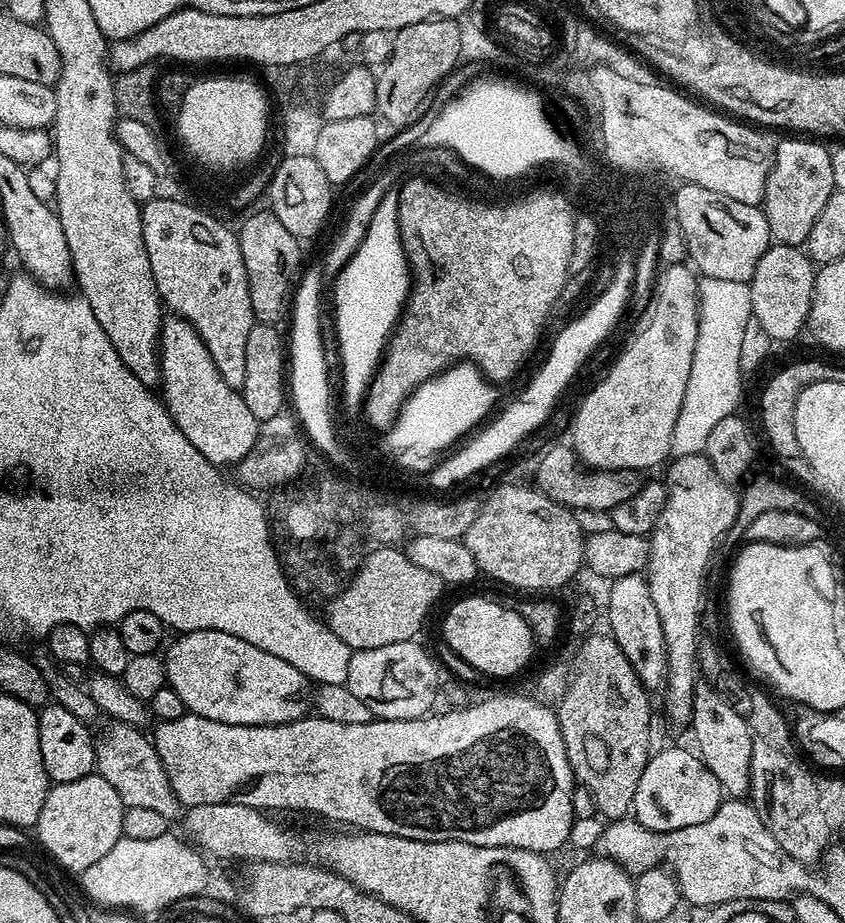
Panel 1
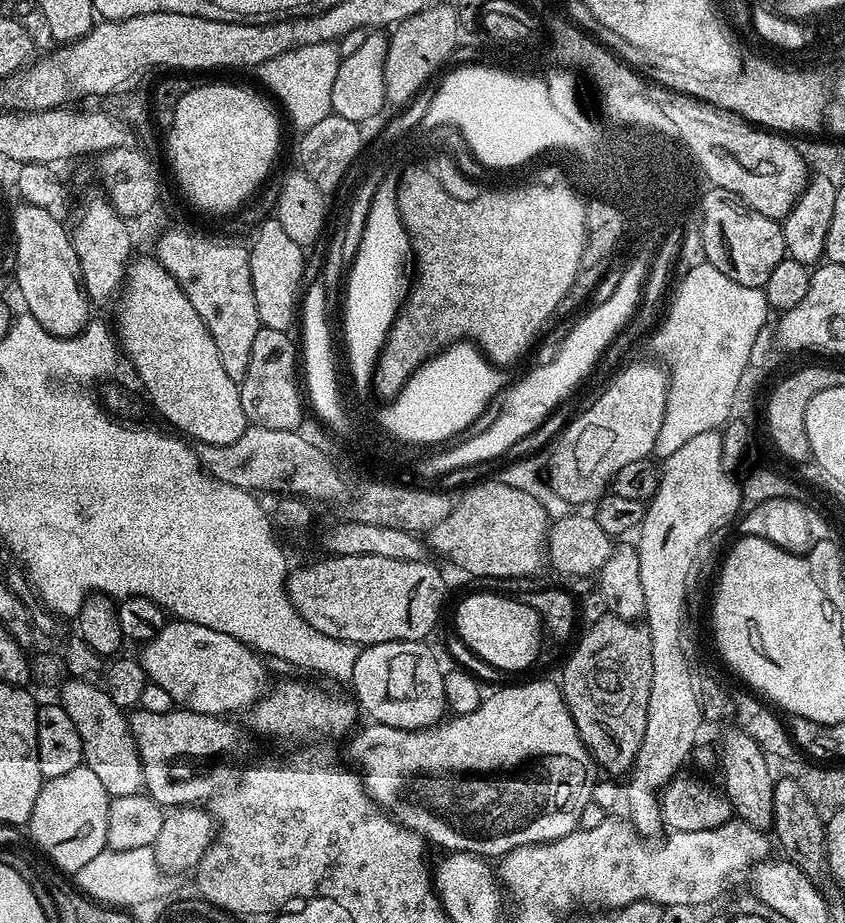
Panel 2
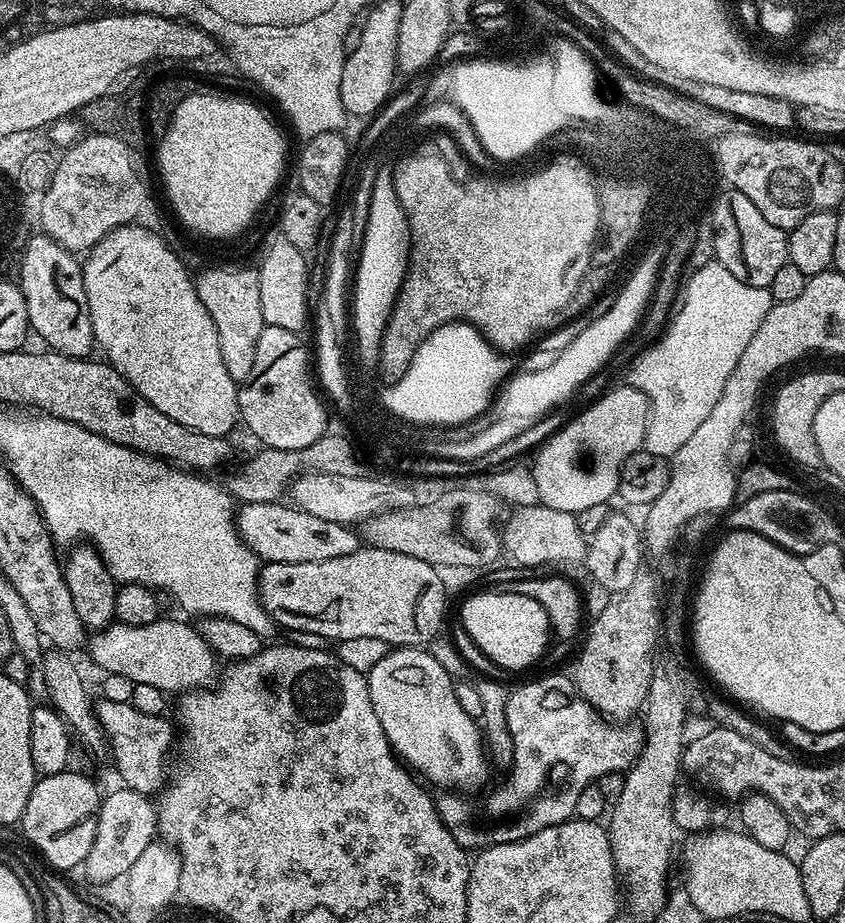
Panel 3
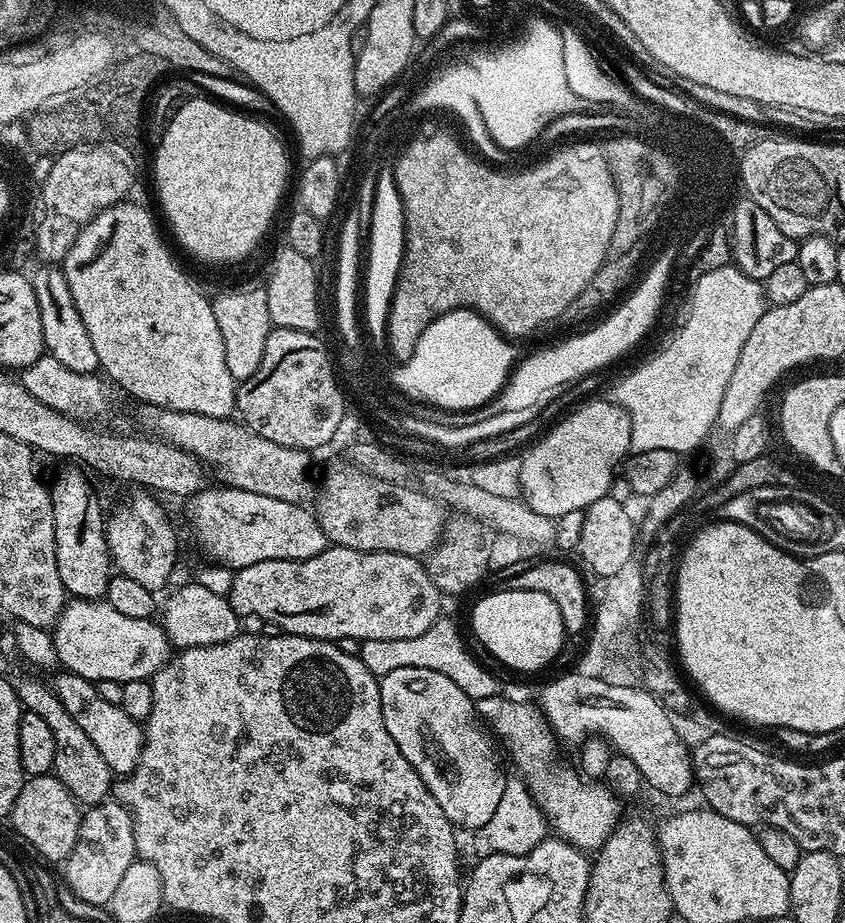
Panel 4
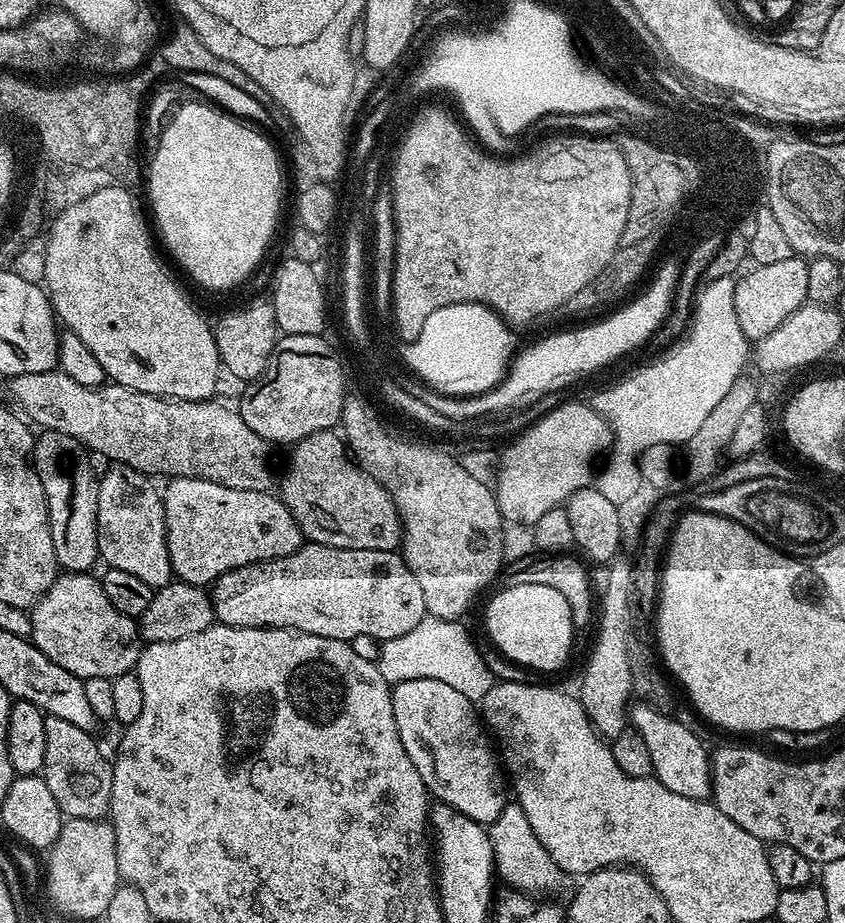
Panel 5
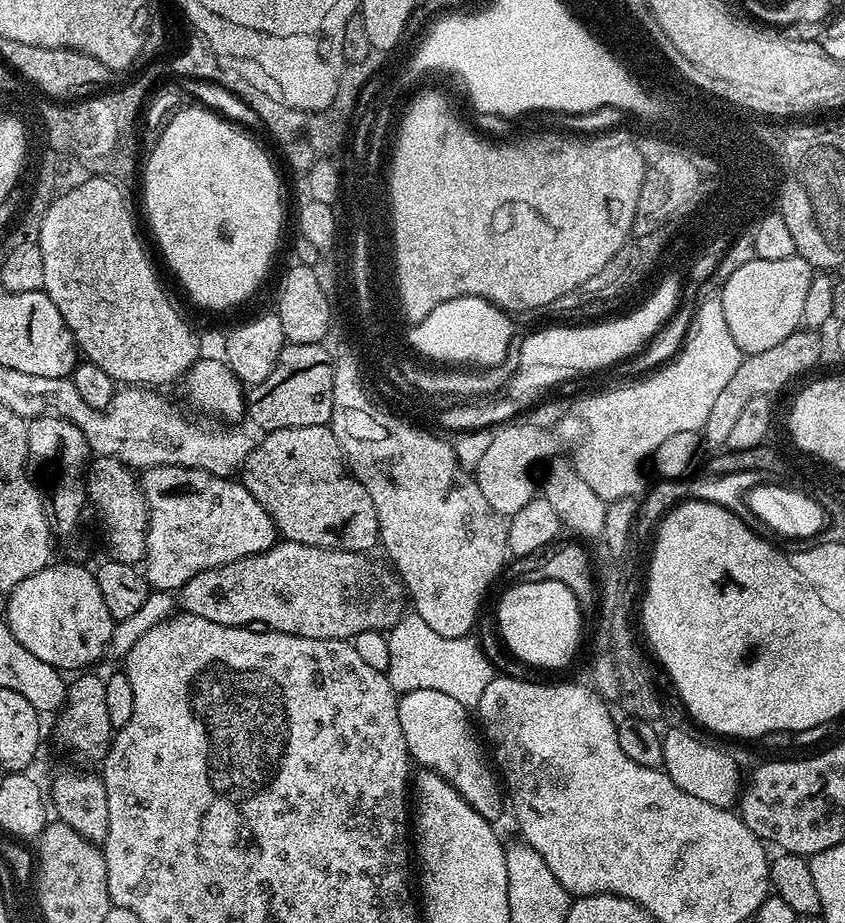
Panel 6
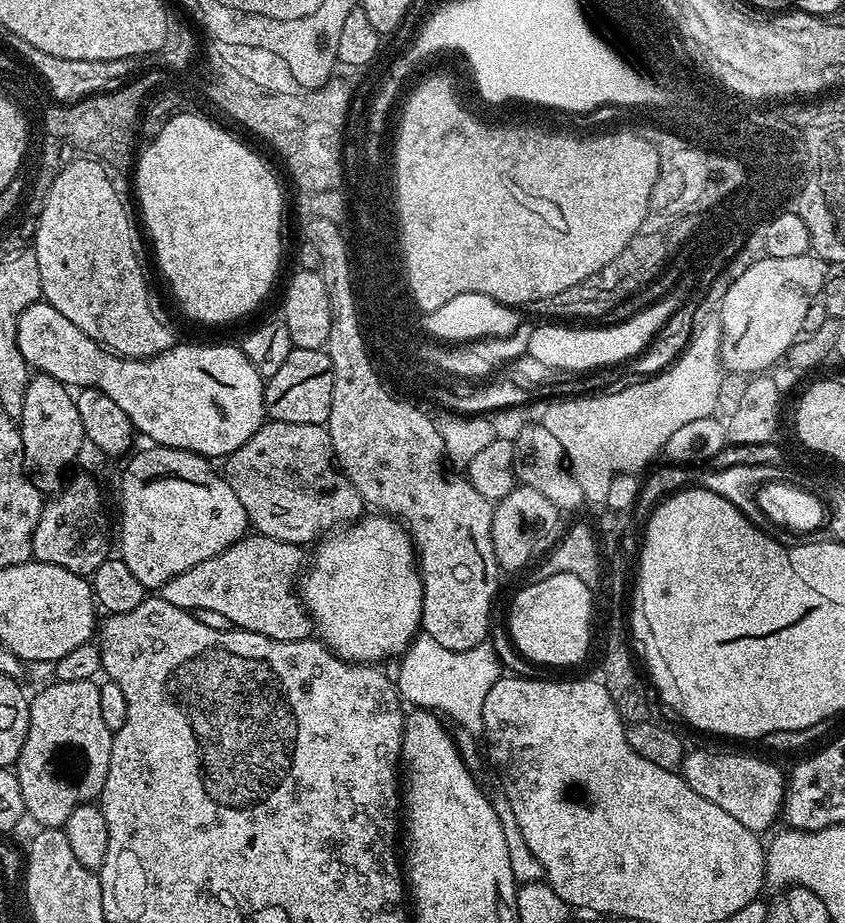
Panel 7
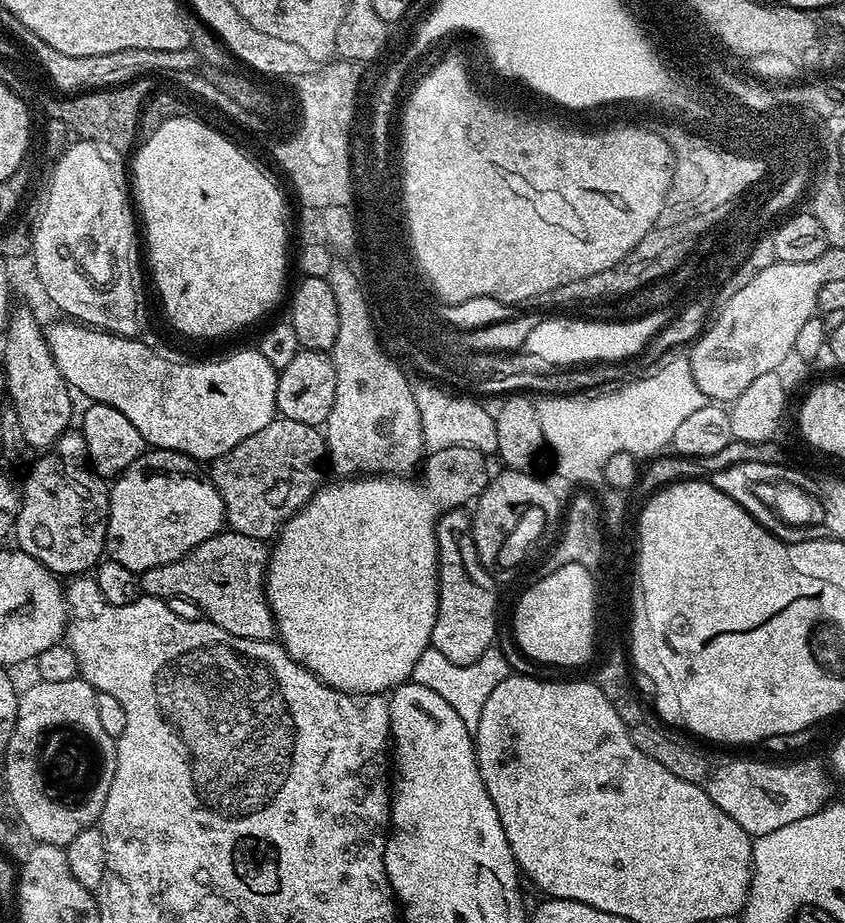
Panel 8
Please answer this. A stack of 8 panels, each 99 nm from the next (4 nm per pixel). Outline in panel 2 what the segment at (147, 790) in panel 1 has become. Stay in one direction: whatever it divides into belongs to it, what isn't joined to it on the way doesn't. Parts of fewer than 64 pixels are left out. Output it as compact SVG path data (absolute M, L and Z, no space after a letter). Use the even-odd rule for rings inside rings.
M68 678L61 683L58 692L58 702L82 738L83 765L97 775L109 797L141 795L145 786L140 751L136 749L125 709L116 706L108 692L93 681Z

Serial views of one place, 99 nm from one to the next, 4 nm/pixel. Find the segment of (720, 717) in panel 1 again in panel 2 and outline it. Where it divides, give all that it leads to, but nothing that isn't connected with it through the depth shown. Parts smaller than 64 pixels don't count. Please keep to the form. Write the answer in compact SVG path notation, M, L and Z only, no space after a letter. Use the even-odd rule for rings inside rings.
M728 730L718 743L718 768L724 771L722 791L732 803L735 819L761 830L773 827L774 781L767 770L767 758L753 738L737 730Z

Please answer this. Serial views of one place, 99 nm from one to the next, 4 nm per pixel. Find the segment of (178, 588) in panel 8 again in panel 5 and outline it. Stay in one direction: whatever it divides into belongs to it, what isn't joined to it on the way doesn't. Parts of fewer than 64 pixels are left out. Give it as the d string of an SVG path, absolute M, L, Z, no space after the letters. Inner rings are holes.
M311 542L301 544L300 549L294 554L286 554L282 558L274 558L273 560L260 560L257 564L247 564L222 574L212 581L210 597L215 619L219 623L230 625L232 628L293 628L296 632L305 632L322 638L334 638L335 640L349 642L356 642L359 636L369 636L370 639L376 640L375 642L398 638L402 634L414 630L414 626L418 626L418 622L422 622L426 615L426 598L422 598L422 589L418 587L418 578L414 578L410 566L406 566L403 555L399 551L350 550L349 548L331 548Z

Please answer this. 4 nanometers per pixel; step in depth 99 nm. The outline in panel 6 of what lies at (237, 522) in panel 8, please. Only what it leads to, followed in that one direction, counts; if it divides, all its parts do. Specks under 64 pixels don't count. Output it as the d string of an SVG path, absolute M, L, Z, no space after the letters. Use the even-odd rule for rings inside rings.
M319 424L318 426L290 426L286 430L274 430L273 432L265 432L255 441L255 448L250 452L249 456L244 460L242 467L242 483L246 490L250 490L250 494L254 494L254 498L258 498L258 506L262 506L262 510L266 510L266 514L270 514L270 518L274 522L277 533L285 540L293 540L299 544L306 546L318 546L319 548L337 548L343 552L359 552L361 554L371 553L372 547L377 547L380 538L380 523L378 522L378 514L374 510L374 502L370 502L370 494L366 494L366 486L362 486L352 473L348 470L348 465L344 463L344 455L338 446L338 438L334 438L331 427L328 424Z

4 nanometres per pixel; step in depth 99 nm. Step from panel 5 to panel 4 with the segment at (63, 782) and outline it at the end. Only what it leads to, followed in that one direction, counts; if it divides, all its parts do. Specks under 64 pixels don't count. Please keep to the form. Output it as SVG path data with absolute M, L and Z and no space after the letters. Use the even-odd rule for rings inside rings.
M24 672L20 677L12 680L12 688L20 700L21 709L39 714L46 721L46 726L50 726L54 734L54 766L52 772L70 790L70 794L81 806L91 806L100 804L109 799L114 788L114 773L110 766L106 766L106 758L98 754L98 746L90 742L86 735L86 730L74 722L70 710L58 702L58 694L54 694L51 683L46 680L39 680L36 676Z

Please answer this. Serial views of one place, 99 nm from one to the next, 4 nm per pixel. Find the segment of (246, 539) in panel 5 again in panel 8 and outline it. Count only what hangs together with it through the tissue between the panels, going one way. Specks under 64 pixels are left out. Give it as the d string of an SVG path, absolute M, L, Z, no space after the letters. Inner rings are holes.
M152 448L141 454L137 460L130 462L126 471L111 481L108 493L108 525L104 539L104 551L107 559L122 562L126 570L142 573L154 566L166 566L178 562L194 546L206 542L225 527L224 507L218 490L206 475L199 463L191 456L166 450Z

